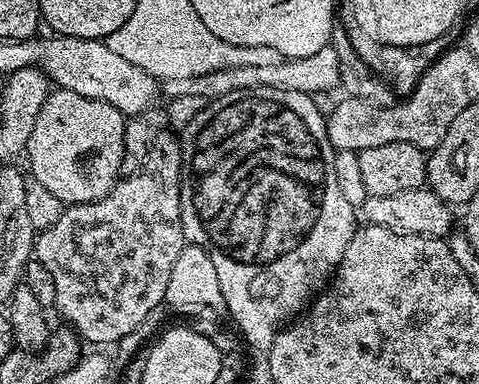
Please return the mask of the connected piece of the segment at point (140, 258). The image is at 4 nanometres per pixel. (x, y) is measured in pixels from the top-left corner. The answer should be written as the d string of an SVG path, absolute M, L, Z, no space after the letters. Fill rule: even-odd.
M150 109L140 111L125 124L125 152L123 153L120 174L117 180L113 182L112 189L94 203L74 203L66 206L65 212L59 217L59 221L55 221L55 225L51 225L36 236L32 254L44 265L47 273L51 273L52 279L55 280L53 307L65 318L62 320L71 325L86 344L109 343L109 345L115 345L123 337L127 337L127 333L131 333L131 329L136 329L143 322L143 317L147 317L147 313L151 313L151 309L160 307L165 303L167 281L171 278L171 268L174 267L175 260L179 258L179 253L186 246L185 234L181 228L181 144L179 135L171 126L170 116L168 119L163 112Z

